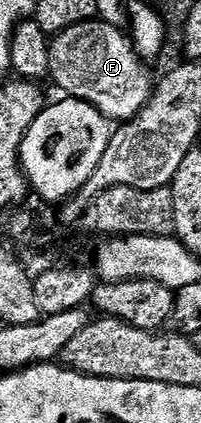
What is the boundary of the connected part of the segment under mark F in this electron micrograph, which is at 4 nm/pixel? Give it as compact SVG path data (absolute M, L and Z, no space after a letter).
M103 19L95 21L82 21L72 24L55 34L49 42L50 67L48 68L51 80L64 89L63 92L77 97L83 101L89 101L103 113L109 120L118 123L128 121L136 117L152 96L154 83L152 79L144 75L144 67L139 53L131 38L119 26L112 25Z

